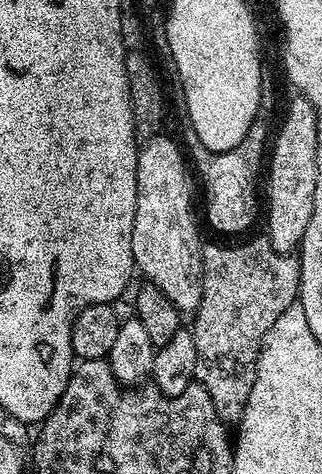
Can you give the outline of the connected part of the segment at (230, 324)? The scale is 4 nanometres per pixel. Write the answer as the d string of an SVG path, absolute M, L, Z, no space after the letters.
M255 240L252 244L235 244L226 248L223 244L203 245L203 293L199 308L193 314L195 333L192 334L193 351L197 354L195 380L213 402L217 414L225 422L244 419L246 400L253 388L258 354L263 351L263 339L272 335L275 323L287 312L290 304L299 299L299 261L294 255L278 252L267 240Z

